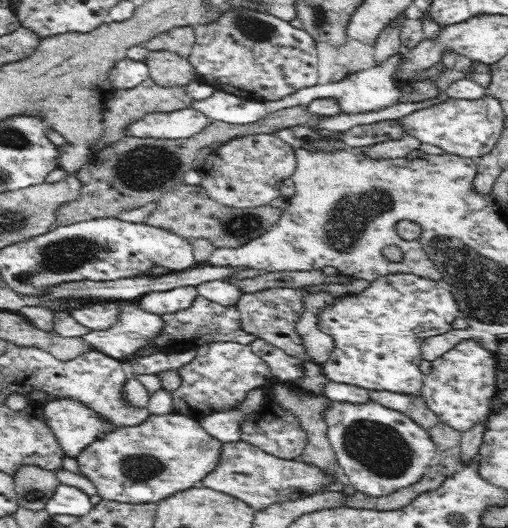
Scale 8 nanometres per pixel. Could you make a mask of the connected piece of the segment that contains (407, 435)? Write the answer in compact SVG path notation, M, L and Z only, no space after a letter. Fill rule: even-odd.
M371 398L366 403L333 401L332 405L324 412L323 419L327 424L327 439L333 447L333 452L347 481L360 493L366 495L382 498L414 484L422 478L426 468L434 462L434 458L438 455L436 446L428 433L410 416L385 407Z

